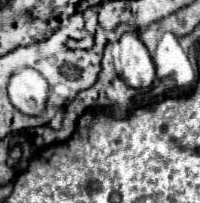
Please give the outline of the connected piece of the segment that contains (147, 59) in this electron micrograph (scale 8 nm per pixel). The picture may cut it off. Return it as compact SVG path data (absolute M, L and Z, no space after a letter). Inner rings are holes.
M126 32L120 38L120 48L120 76L124 76L132 88L148 88L156 80L156 68L140 36Z

